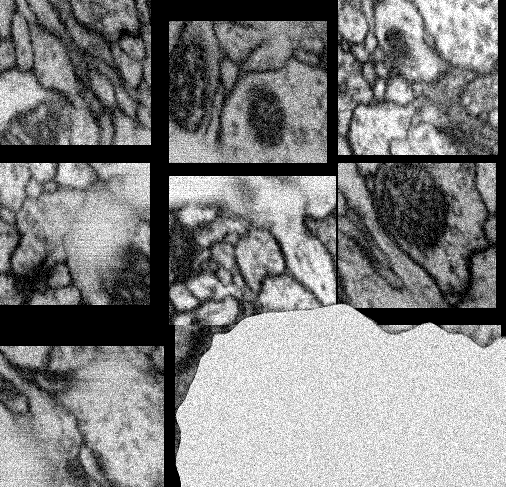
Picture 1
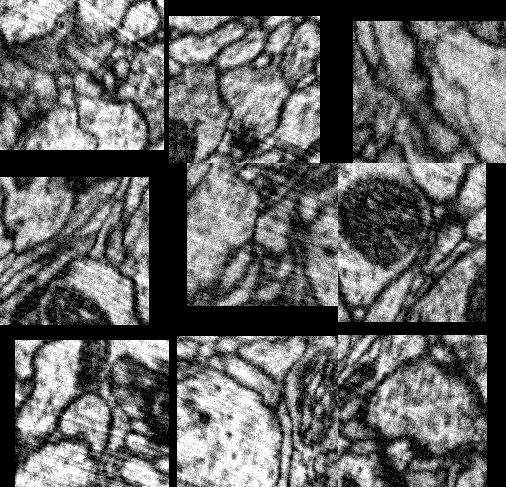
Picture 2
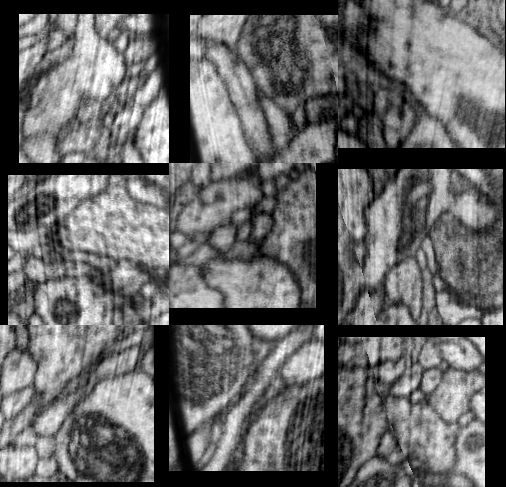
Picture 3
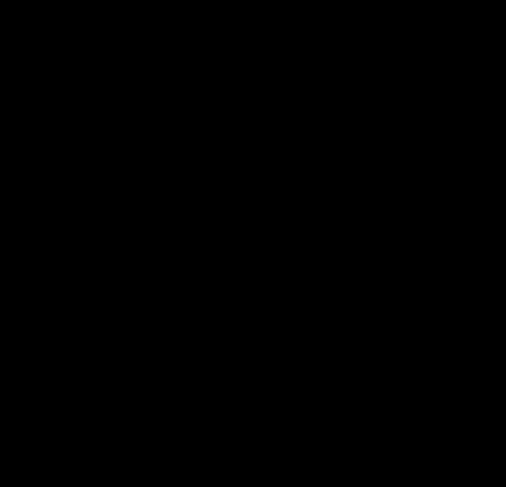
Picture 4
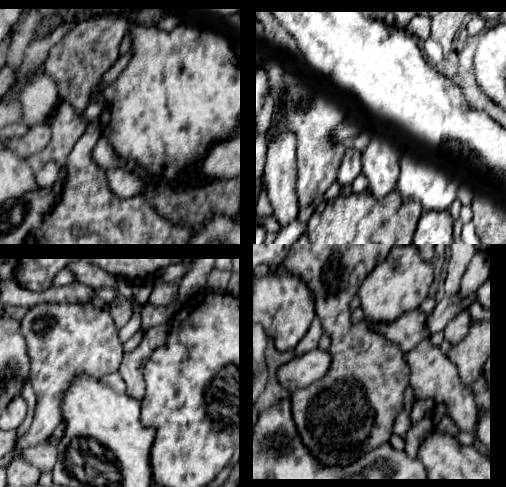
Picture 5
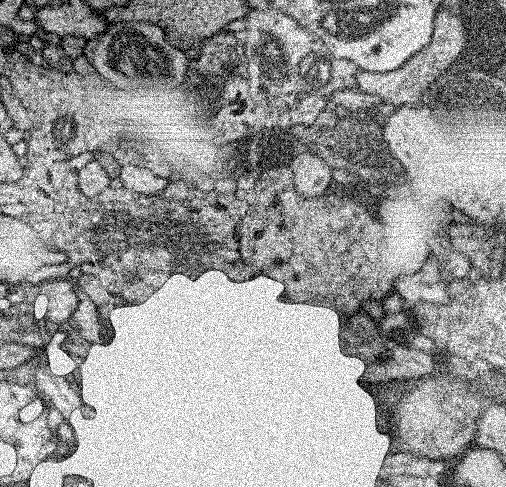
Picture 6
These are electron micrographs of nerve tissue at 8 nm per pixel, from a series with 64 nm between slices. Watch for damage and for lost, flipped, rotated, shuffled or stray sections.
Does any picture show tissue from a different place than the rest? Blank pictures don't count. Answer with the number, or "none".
6

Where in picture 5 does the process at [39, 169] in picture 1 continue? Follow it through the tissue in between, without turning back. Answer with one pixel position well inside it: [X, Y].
[456, 329]

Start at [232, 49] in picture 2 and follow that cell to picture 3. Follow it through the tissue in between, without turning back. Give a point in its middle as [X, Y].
[409, 382]

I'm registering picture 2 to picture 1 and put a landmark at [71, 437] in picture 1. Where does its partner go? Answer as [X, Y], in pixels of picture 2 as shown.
[266, 239]

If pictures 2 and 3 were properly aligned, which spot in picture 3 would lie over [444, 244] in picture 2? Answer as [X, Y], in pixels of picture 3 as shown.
[264, 383]

